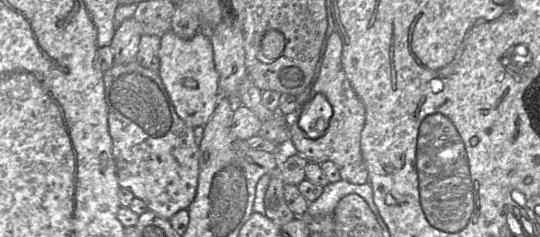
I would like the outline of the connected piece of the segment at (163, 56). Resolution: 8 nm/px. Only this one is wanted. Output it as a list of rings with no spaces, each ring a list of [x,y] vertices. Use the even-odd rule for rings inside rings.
[[[169,30],[160,37],[158,56],[158,73],[177,115],[191,128],[204,127],[222,96],[209,33],[199,31],[191,39],[183,40]]]

